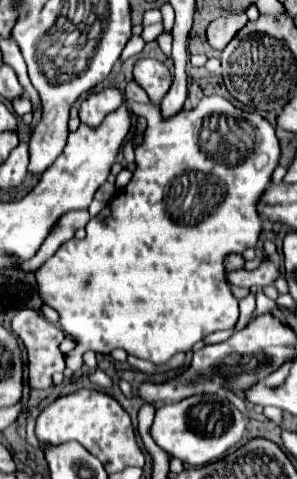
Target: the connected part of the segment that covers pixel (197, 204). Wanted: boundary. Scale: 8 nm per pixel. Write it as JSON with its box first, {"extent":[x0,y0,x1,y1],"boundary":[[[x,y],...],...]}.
{"extent":[36,96,280,372],"boundary":[[[206,96],[200,100],[196,108],[190,110],[180,110],[178,114],[164,118],[160,108],[152,106],[152,102],[146,104],[130,104],[136,114],[146,116],[148,128],[144,132],[144,142],[134,148],[136,152],[136,170],[132,174],[130,184],[124,188],[124,192],[116,194],[106,208],[94,216],[88,226],[86,226],[86,238],[84,240],[68,240],[58,248],[58,252],[36,270],[36,280],[38,280],[38,290],[40,298],[44,304],[56,308],[60,312],[60,326],[62,330],[76,340],[76,348],[66,356],[66,364],[70,370],[80,372],[82,370],[82,354],[86,350],[110,354],[114,348],[124,348],[128,354],[148,360],[152,364],[166,364],[174,354],[178,352],[188,352],[192,346],[200,340],[204,340],[208,334],[216,330],[228,330],[234,328],[238,322],[238,300],[232,296],[228,282],[226,282],[226,272],[224,272],[224,258],[228,254],[242,254],[248,248],[254,248],[260,232],[262,232],[262,216],[258,214],[258,202],[268,188],[272,180],[272,172],[278,166],[280,160],[280,142],[274,132],[274,126],[262,118],[258,112],[242,112],[236,108],[232,102],[228,102],[222,96]]]}

